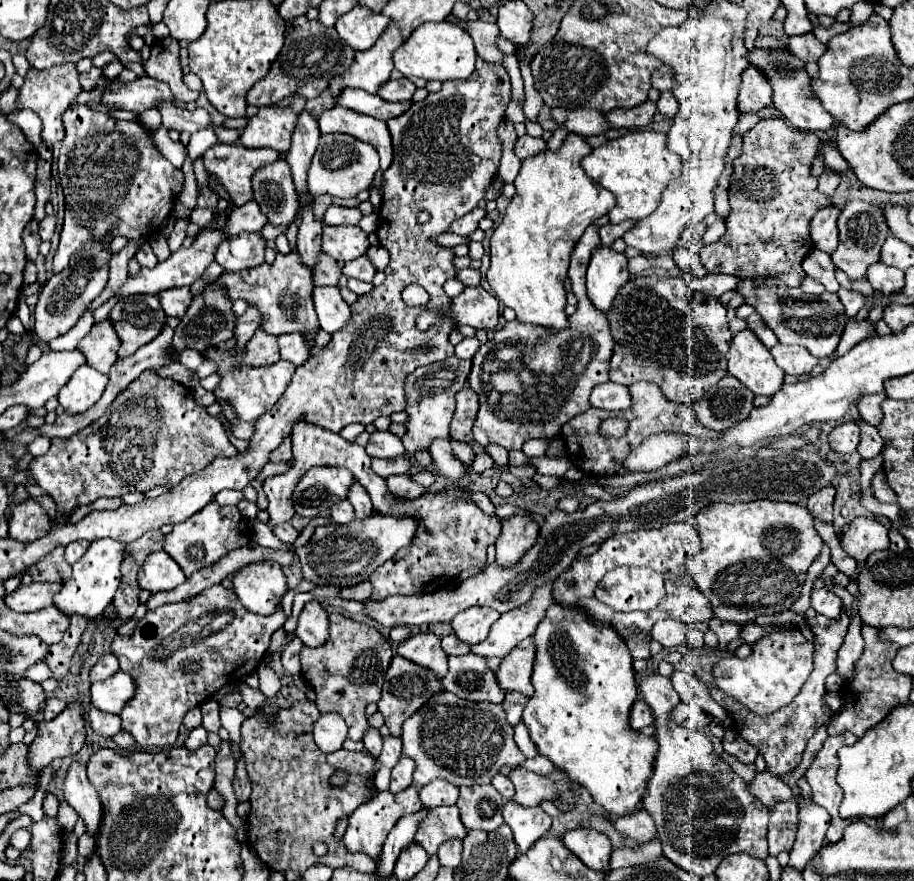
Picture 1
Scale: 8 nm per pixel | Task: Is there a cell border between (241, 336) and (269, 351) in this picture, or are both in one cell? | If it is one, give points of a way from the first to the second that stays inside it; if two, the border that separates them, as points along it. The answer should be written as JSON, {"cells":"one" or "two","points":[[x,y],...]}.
{"cells":"two","points":[[258,329],[249,342],[247,342],[246,352],[243,355],[244,363],[249,363],[251,366],[256,367],[270,366],[282,359]]}

